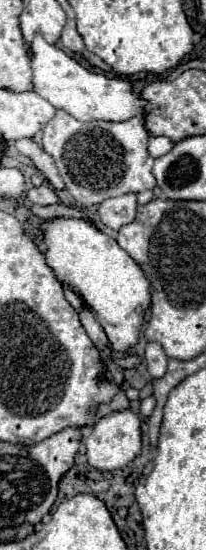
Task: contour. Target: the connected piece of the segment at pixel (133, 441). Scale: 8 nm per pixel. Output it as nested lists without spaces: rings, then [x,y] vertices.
[[[129,409],[109,413],[109,415],[97,419],[97,423],[91,427],[91,431],[87,433],[83,443],[85,443],[87,461],[89,461],[91,467],[95,467],[99,471],[113,471],[113,469],[125,467],[141,451],[141,423],[139,423],[139,417]]]

